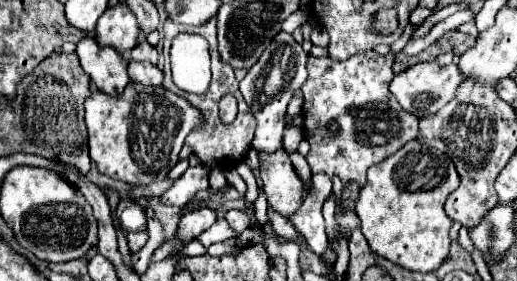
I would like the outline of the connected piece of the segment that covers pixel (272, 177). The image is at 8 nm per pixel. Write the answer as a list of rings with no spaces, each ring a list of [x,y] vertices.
[[[278,149],[276,153],[258,153],[258,157],[262,189],[268,203],[284,217],[290,217],[308,195],[304,191],[304,183],[296,175],[294,165],[284,149]]]

